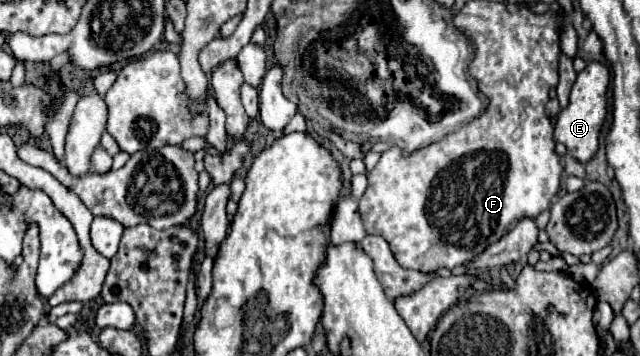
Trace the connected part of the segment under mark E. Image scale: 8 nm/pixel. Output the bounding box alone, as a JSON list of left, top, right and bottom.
[554,61,610,163]

